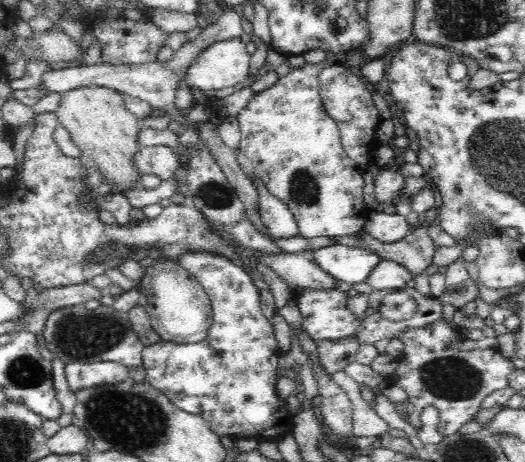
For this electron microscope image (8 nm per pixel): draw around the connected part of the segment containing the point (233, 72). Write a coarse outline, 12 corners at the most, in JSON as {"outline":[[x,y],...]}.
{"outline":[[239,37],[203,47],[186,66],[186,84],[221,90],[250,76]]}

